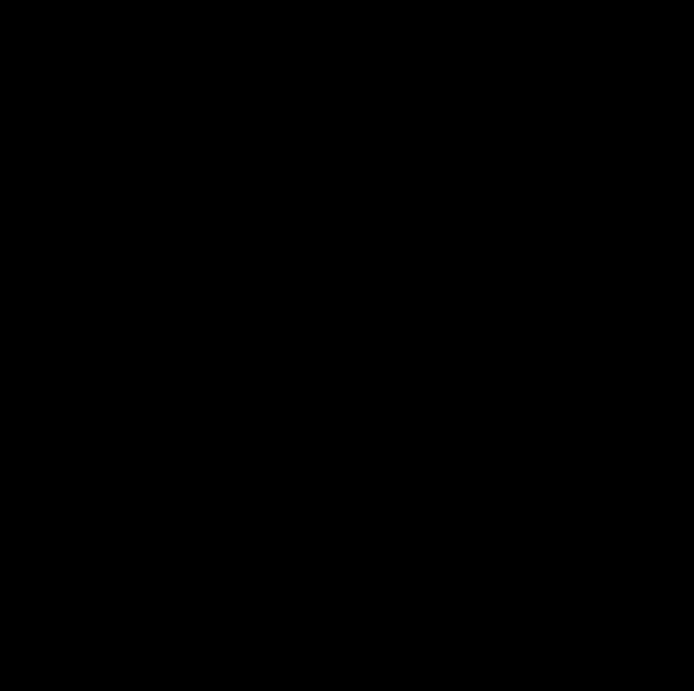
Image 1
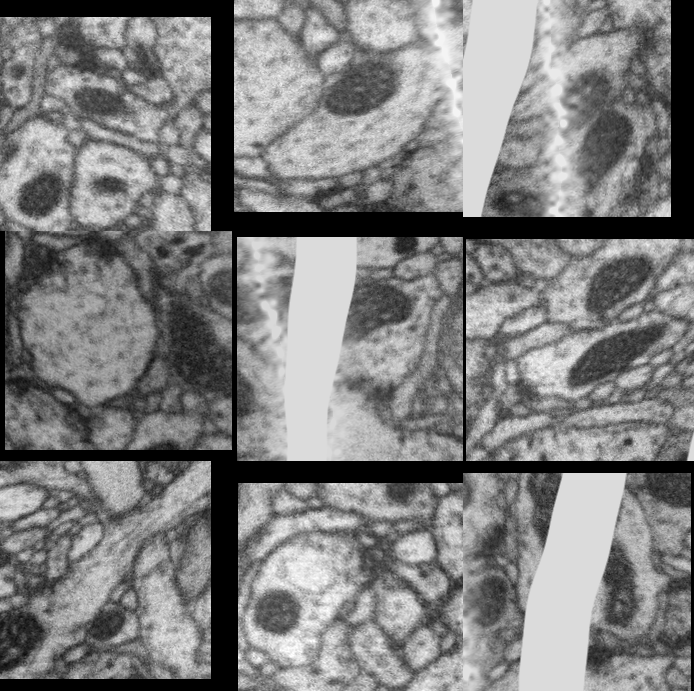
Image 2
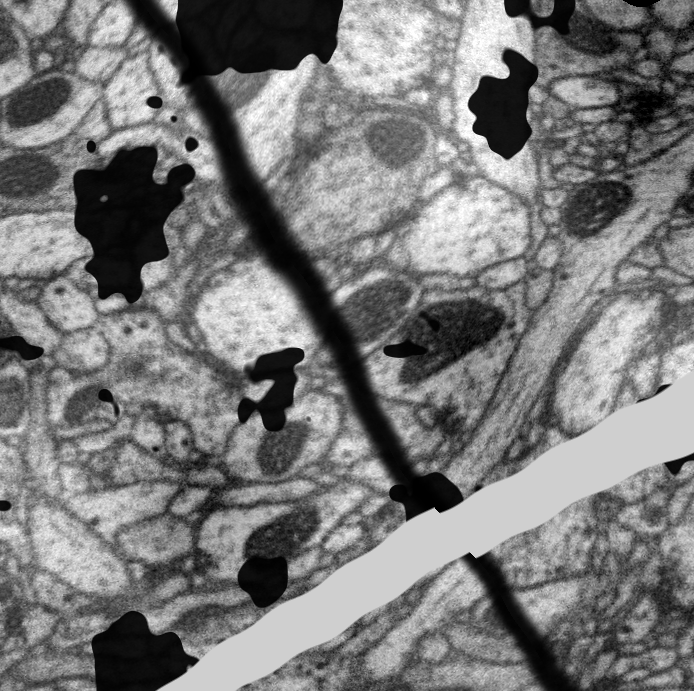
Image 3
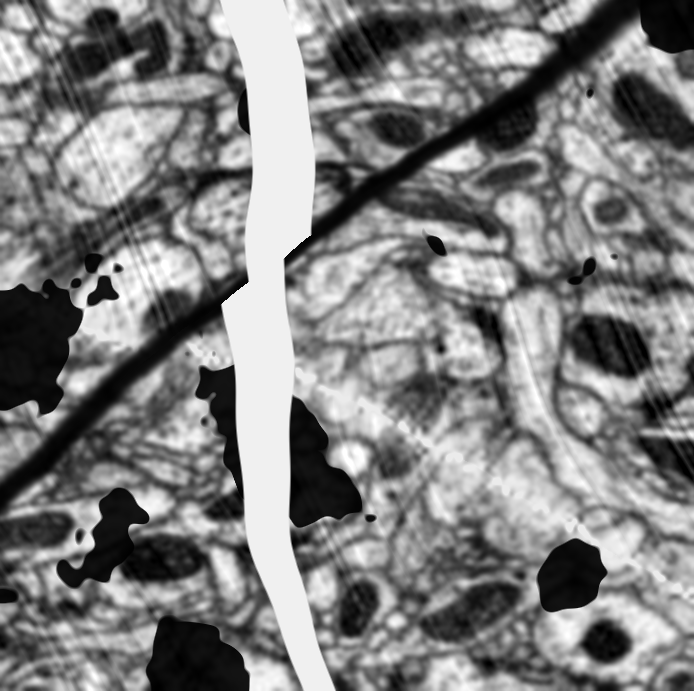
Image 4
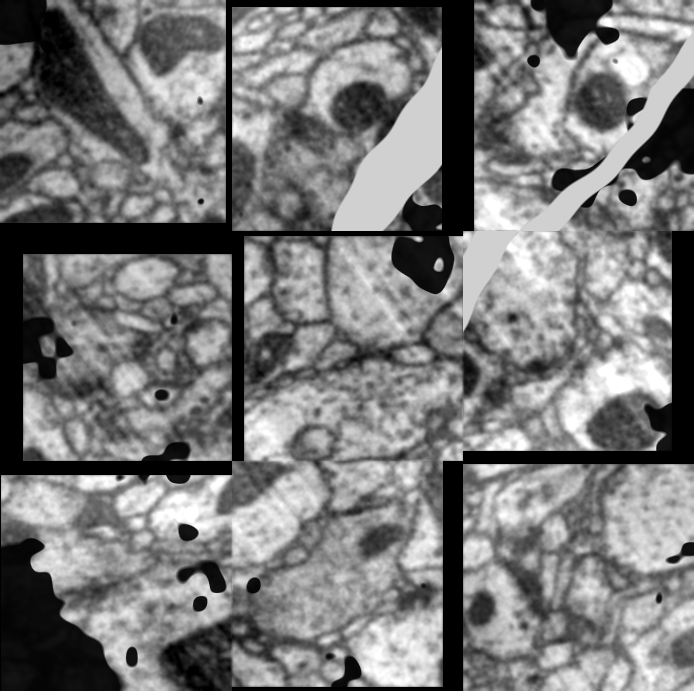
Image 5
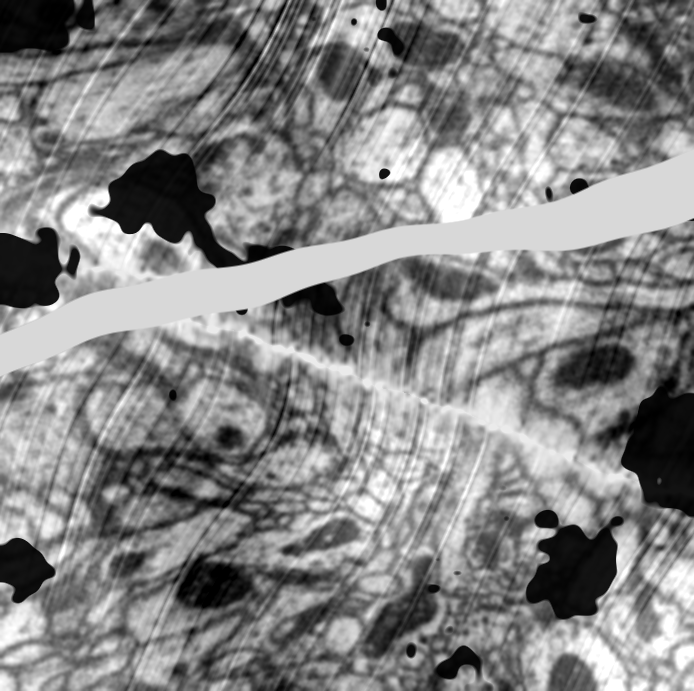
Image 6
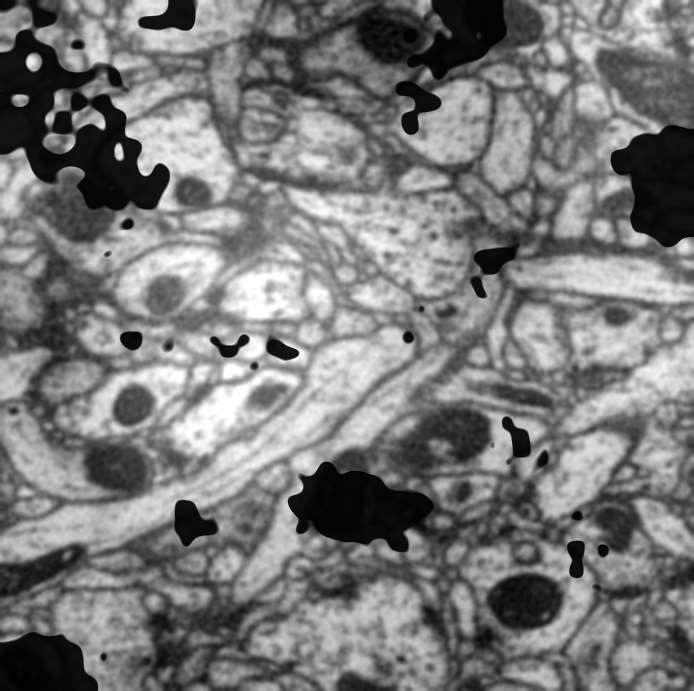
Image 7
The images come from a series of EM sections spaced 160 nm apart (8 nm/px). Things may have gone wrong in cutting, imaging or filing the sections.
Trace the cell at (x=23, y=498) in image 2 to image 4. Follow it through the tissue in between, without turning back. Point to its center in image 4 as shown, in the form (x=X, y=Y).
(x=498, y=48)

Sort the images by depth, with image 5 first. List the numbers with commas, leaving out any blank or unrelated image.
5, 2, 3, 7, 6, 4

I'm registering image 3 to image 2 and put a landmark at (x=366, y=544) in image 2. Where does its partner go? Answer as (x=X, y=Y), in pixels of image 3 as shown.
(x=682, y=293)

